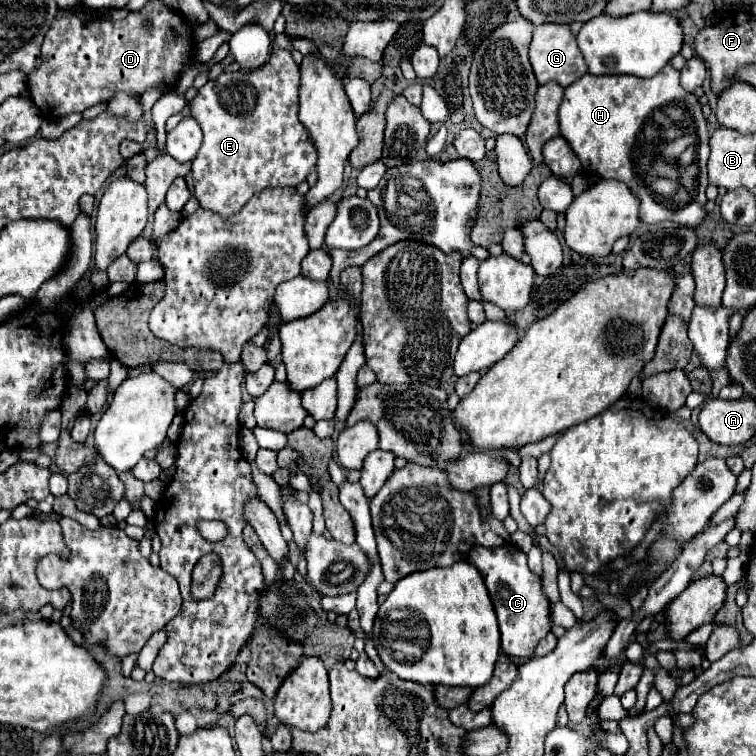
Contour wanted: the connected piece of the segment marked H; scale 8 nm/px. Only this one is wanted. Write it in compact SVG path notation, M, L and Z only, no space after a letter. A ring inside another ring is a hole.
M670 64L652 78L626 74L594 76L584 74L570 84L558 110L560 136L570 144L582 162L582 170L592 170L604 180L620 180L640 200L640 222L676 222L686 228L704 224L708 212L704 204L710 155L707 121L698 98L680 86L680 72ZM692 122L692 124L680 124ZM688 128L696 128L698 146L694 162L688 164L688 190L680 182L676 158L666 156L666 148L676 138L688 138Z

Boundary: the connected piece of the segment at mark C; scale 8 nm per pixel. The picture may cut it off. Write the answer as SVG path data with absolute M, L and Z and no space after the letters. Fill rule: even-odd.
M506 544L500 548L482 548L476 546L470 554L470 562L480 570L500 626L500 646L508 656L530 658L538 640L542 640L552 624L550 624L550 602L542 590L542 580L530 572L526 554L518 552L516 546Z

